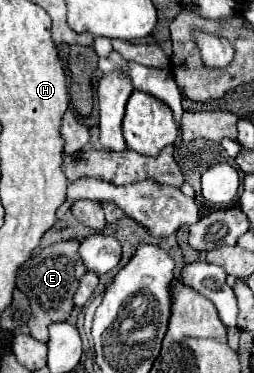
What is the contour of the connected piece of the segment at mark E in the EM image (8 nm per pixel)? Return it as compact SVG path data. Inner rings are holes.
M76 238L56 242L38 250L30 260L26 260L22 268L18 268L16 286L28 296L30 308L32 308L32 318L28 320L28 328L30 328L30 334L40 342L48 342L50 324L66 322L72 314L74 292L78 290L80 278L86 274L86 266L78 256L78 248L80 248L80 240Z

